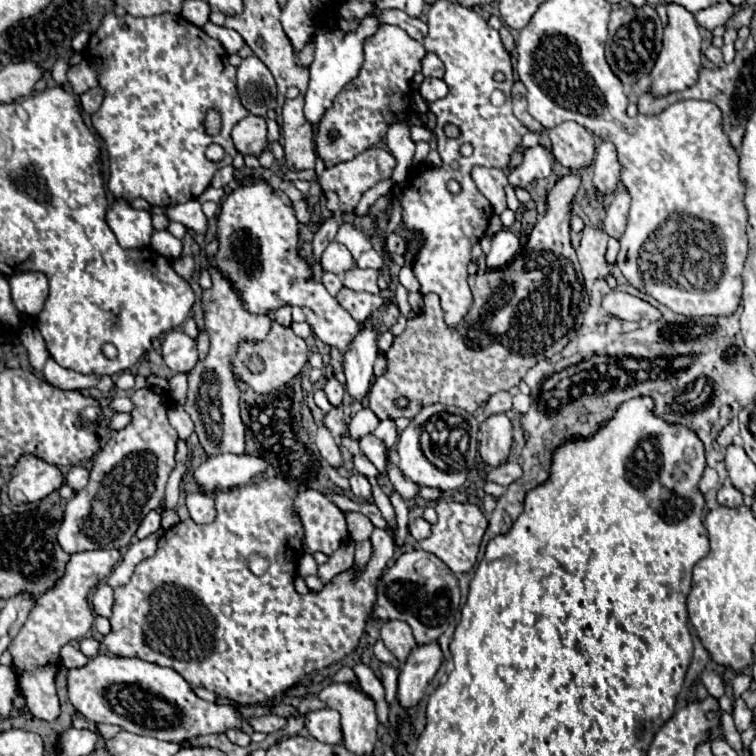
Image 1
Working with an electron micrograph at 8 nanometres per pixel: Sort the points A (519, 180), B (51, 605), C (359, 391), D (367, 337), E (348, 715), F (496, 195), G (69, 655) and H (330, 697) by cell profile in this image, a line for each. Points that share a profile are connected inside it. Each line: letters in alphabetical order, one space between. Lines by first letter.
A
B
C D
E H
F
G

